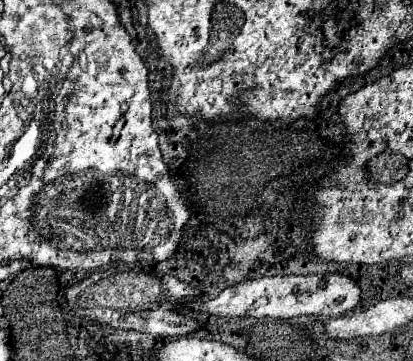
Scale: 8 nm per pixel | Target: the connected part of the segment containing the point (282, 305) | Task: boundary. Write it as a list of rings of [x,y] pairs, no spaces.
[[[347,274],[327,276],[263,276],[247,280],[223,290],[215,300],[193,302],[193,310],[213,316],[253,316],[253,318],[295,318],[295,316],[323,316],[339,318],[361,304],[361,288]]]

